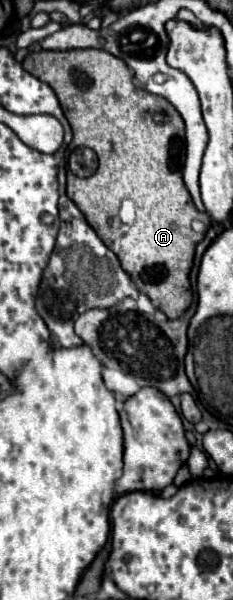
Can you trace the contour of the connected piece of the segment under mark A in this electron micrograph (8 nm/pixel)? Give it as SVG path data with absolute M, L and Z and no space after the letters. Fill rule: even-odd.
M105 50L31 52L23 60L23 68L41 82L49 84L57 94L73 130L71 148L87 146L95 150L99 158L99 168L89 178L77 178L70 170L67 171L67 196L85 214L89 226L93 226L105 246L117 254L123 270L131 276L137 290L147 294L153 306L161 310L169 320L179 318L193 300L189 272L195 258L195 246L205 236L205 232L197 232L193 224L201 222L209 226L211 222L207 214L195 208L193 200L189 198L189 190L183 184L181 170L185 164L185 124L181 114L177 114L175 106L165 98L135 88L135 84L131 84L131 72L125 62ZM125 198L133 200L137 206L137 222L133 224L123 224L119 220L119 206Z

